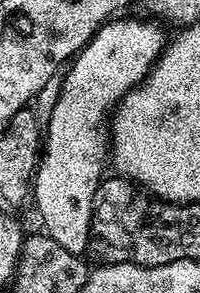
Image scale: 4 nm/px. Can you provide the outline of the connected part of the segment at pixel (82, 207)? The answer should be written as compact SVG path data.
M115 17L102 24L97 31L94 32L94 36L86 42L86 46L74 56L72 62L69 64L68 70L70 72L67 75L61 76L62 88L58 94L58 100L49 119L45 122L44 129L44 146L40 151L40 158L38 160L38 170L34 172L34 181L32 184L32 204L38 210L38 215L42 218L41 230L52 241L56 241L56 245L60 245L64 249L68 249L68 253L82 257L87 254L90 246L90 226L92 225L92 205L94 204L94 194L98 188L98 184L102 182L104 178L104 172L102 170L108 167L108 127L107 120L111 118L112 112L122 99L132 90L137 87L147 75L150 74L150 70L154 67L154 62L158 60L162 55L162 49L168 42L168 35L165 35L161 31L157 22L151 21L149 18L141 17L142 19L122 19L126 17Z

